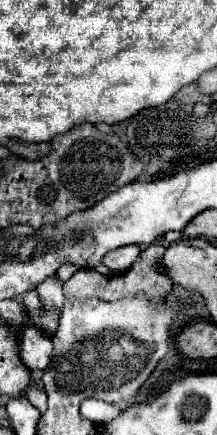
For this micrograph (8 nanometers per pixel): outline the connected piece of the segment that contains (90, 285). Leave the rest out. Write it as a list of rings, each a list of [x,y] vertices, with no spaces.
[[[151,244],[149,248],[145,248],[139,256],[139,260],[121,276],[103,276],[95,270],[79,270],[75,272],[65,284],[63,284],[63,292],[67,298],[77,298],[77,300],[83,300],[83,298],[99,298],[99,300],[107,300],[107,302],[115,302],[115,300],[121,300],[129,294],[135,294],[135,292],[147,292],[151,296],[167,296],[169,290],[173,288],[173,282],[167,278],[167,274],[163,272],[161,268],[161,258],[163,258],[163,252],[165,248],[161,244]]]

